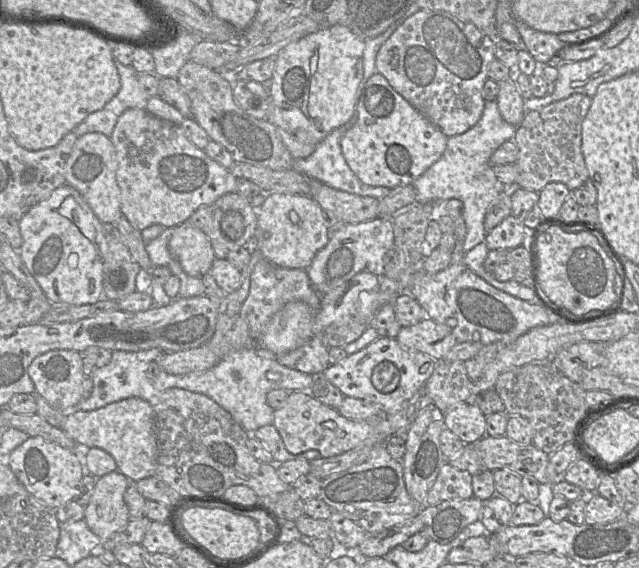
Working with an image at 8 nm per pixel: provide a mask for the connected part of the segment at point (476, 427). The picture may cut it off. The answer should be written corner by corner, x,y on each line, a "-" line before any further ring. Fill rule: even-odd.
463,402
445,412
445,428
465,444
475,444
486,436
486,417
473,402

